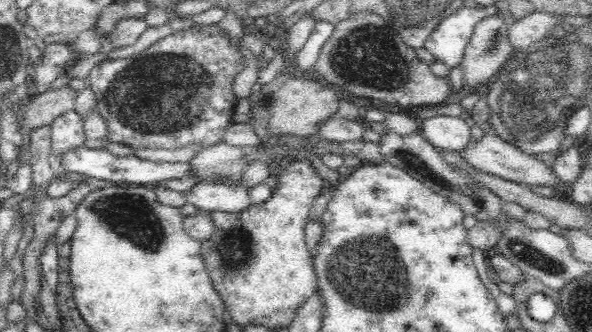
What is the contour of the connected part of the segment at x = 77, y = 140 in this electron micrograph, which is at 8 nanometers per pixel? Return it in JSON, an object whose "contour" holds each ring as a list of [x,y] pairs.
{"contour":[[[75,109],[67,110],[56,116],[50,124],[51,154],[62,154],[76,146],[84,144],[85,136],[82,130],[80,114]]]}

